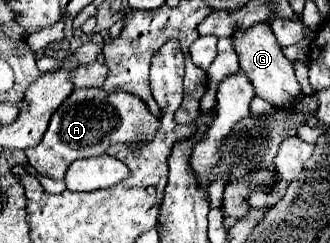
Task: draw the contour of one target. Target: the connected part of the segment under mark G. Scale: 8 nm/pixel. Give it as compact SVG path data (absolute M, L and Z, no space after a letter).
M257 24L255 28L235 28L235 36L231 36L231 40L235 40L235 52L239 56L239 66L251 80L255 94L273 106L289 108L295 102L295 98L301 94L301 86L295 78L293 62L285 58L283 48L275 40L275 36L271 36L271 28L267 24Z

